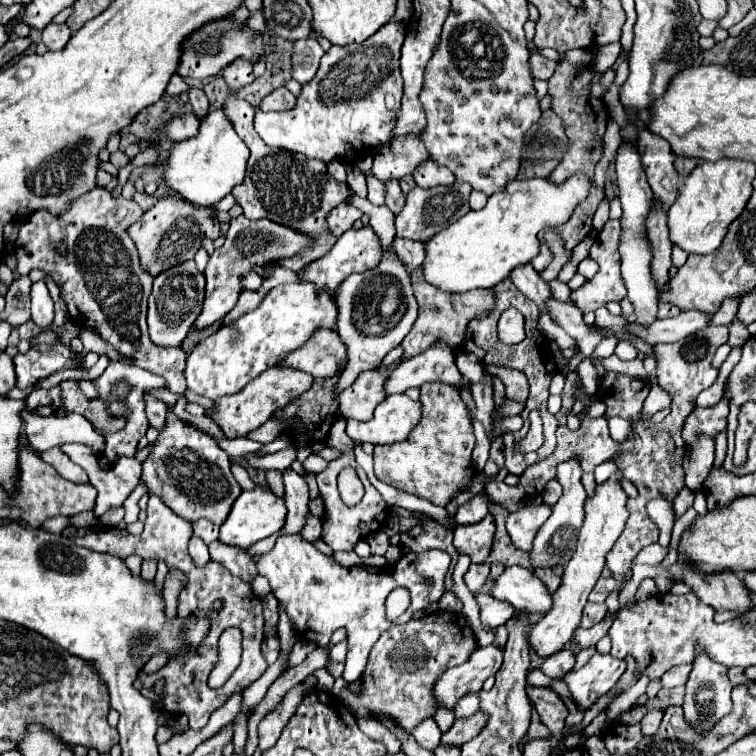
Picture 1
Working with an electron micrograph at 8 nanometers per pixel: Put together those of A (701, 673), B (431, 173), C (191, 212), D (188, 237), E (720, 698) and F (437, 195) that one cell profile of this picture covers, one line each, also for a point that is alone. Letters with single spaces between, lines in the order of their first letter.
A E
B
C D
F

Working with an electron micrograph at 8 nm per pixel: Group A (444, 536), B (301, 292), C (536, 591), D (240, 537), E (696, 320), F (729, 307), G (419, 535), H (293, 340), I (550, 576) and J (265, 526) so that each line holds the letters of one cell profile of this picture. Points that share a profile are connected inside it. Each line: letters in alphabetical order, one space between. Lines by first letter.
A G
B H
C
D J
E
F
I

